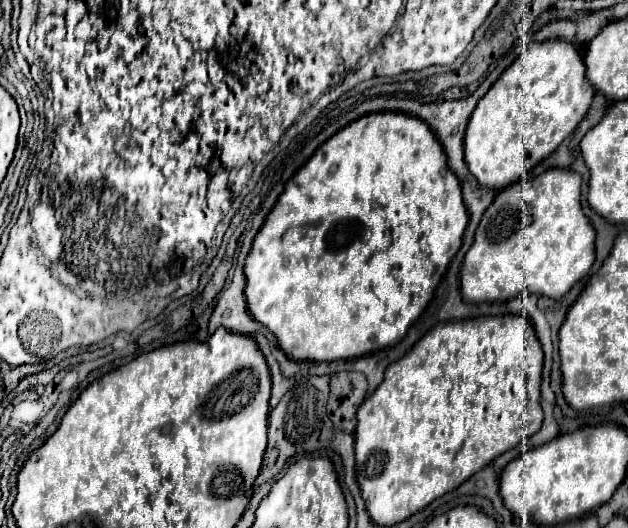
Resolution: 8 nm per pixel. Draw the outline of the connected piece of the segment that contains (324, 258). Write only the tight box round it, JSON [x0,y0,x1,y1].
[246,112,468,362]

